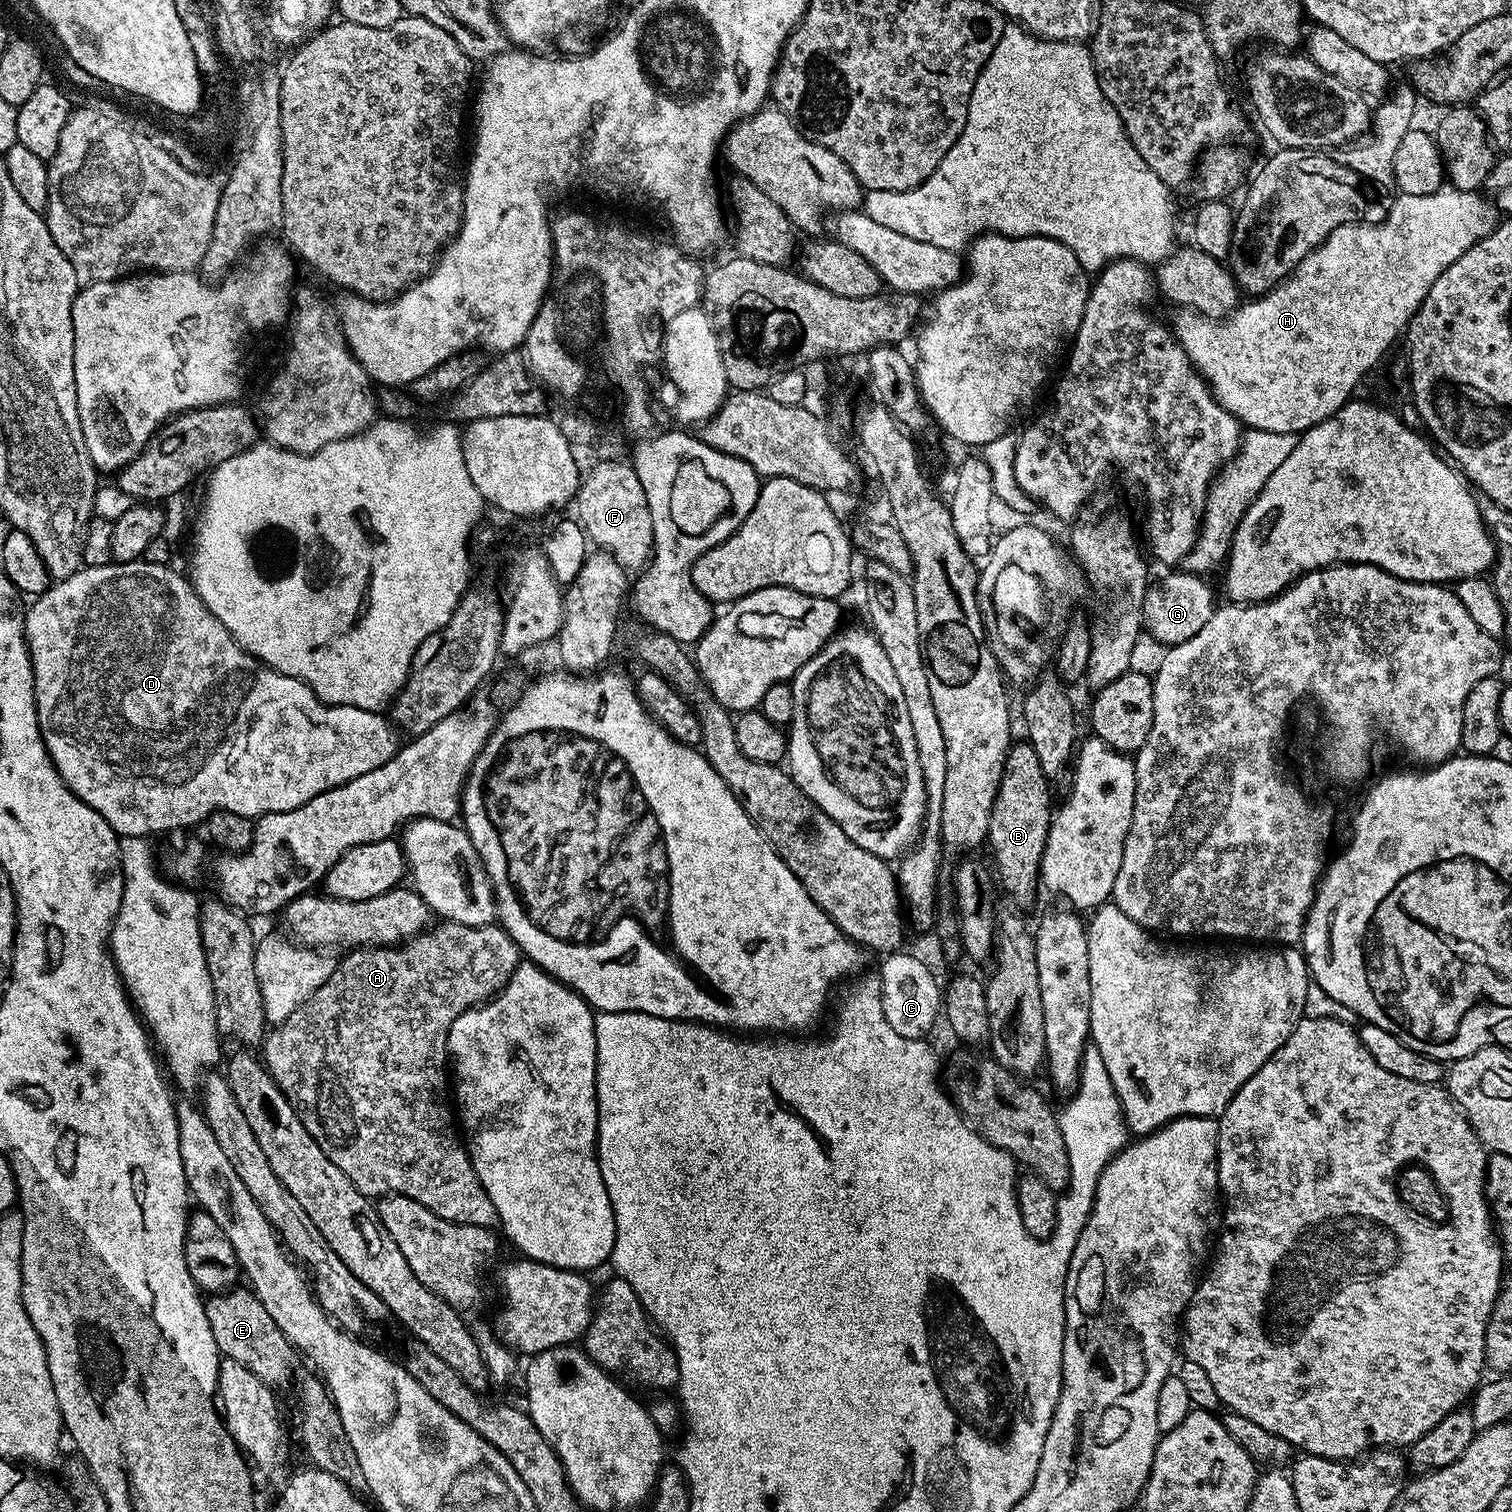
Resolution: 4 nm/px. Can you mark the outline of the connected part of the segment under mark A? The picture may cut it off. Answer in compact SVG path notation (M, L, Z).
M440 922L437 925L437 928L429 927L419 936L414 936L411 940L395 946L361 946L349 951L345 955L348 957L337 963L334 974L330 974L330 978L326 978L326 982L318 986L318 990L314 990L308 1001L298 1006L298 1010L294 1010L294 1014L290 1014L286 1022L275 1025L267 1033L262 1045L262 1063L282 1090L282 1094L294 1106L302 1126L306 1126L314 1142L322 1146L326 1158L330 1158L330 1162L334 1162L334 1166L338 1166L338 1170L342 1170L342 1174L346 1174L346 1178L350 1178L354 1186L358 1186L363 1196L383 1198L395 1194L414 1198L414 1202L422 1202L422 1206L455 1224L495 1229L500 1223L498 1210L494 1210L494 1202L490 1202L486 1190L482 1190L482 1182L478 1182L478 1174L474 1174L471 1155L454 1123L454 1108L450 1103L448 1035L450 1026L454 1026L454 1022L464 1012L479 1008L481 1004L487 1004L496 993L503 991L516 967L521 964L522 953L503 927L495 923L486 926L462 926L451 922Z

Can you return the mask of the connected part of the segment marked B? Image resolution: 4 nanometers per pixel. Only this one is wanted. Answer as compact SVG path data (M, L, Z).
M1013 743L1006 754L998 794L994 798L986 844L996 851L996 876L1017 909L1028 908L1035 902L1036 888L1038 892L1040 884L1040 863L1054 811L1048 784L1050 777L1042 774L1038 754L1034 754L1031 744Z

